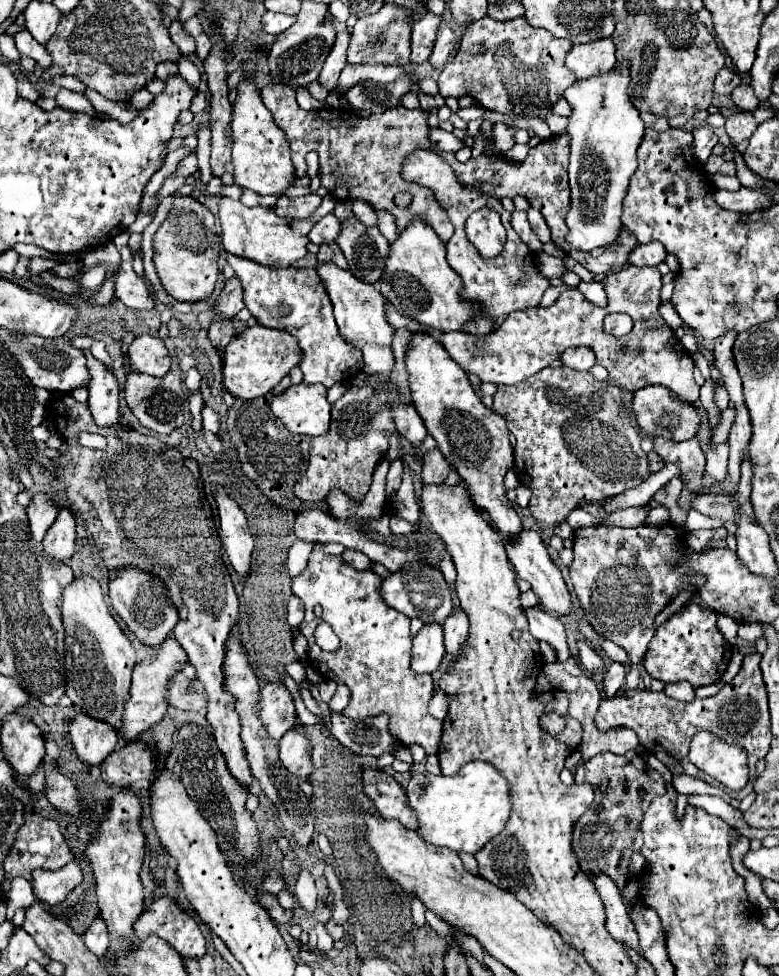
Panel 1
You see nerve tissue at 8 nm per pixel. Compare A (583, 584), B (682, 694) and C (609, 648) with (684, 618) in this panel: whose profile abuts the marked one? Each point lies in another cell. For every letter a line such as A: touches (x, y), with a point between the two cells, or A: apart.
A: touches (646, 650)
B: touches (682, 680)
C: apart

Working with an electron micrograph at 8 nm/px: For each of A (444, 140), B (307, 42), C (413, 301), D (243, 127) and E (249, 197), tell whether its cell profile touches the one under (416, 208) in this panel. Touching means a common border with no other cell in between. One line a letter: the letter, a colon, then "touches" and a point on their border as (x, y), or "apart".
A: touches (429, 139)
B: touches (284, 85)
C: touches (427, 224)
D: touches (281, 130)
E: apart

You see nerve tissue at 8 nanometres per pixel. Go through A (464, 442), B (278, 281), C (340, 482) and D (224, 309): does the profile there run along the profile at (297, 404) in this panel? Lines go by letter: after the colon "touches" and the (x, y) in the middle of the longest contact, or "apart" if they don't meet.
A: apart
B: touches (315, 383)
C: touches (328, 428)
D: apart

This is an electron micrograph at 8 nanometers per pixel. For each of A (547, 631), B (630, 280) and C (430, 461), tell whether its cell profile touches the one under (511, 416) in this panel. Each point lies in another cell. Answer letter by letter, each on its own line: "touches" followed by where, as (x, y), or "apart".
A: apart
B: touches (524, 378)
C: apart

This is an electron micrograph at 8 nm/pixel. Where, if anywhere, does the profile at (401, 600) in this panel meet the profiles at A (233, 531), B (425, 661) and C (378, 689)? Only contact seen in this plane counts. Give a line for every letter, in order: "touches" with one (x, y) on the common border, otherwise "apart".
A: apart
B: touches (433, 622)
C: touches (388, 604)

